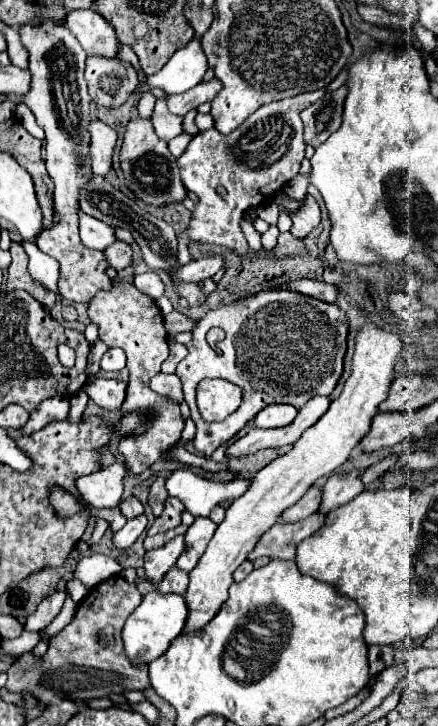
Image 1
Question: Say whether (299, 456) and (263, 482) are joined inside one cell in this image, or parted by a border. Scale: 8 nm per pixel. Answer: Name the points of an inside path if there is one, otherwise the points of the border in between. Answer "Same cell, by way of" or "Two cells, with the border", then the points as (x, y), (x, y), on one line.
Same cell, by way of (281, 467)

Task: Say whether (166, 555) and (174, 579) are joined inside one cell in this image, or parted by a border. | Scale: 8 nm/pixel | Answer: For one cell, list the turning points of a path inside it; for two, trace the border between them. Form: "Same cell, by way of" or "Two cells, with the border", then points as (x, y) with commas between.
Two cells, with the border (157, 584), (176, 565)

